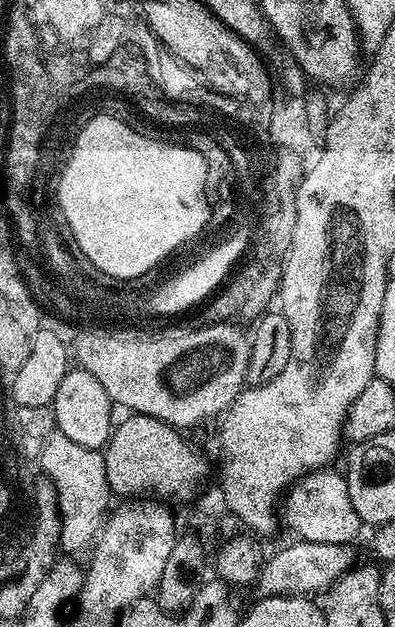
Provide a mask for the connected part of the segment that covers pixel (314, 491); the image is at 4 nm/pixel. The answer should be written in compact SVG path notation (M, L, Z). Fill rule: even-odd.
M318 469L304 475L284 492L279 503L279 515L294 531L298 540L323 545L352 544L353 538L363 530L359 513L351 505L351 493L347 493L347 481L340 470Z

